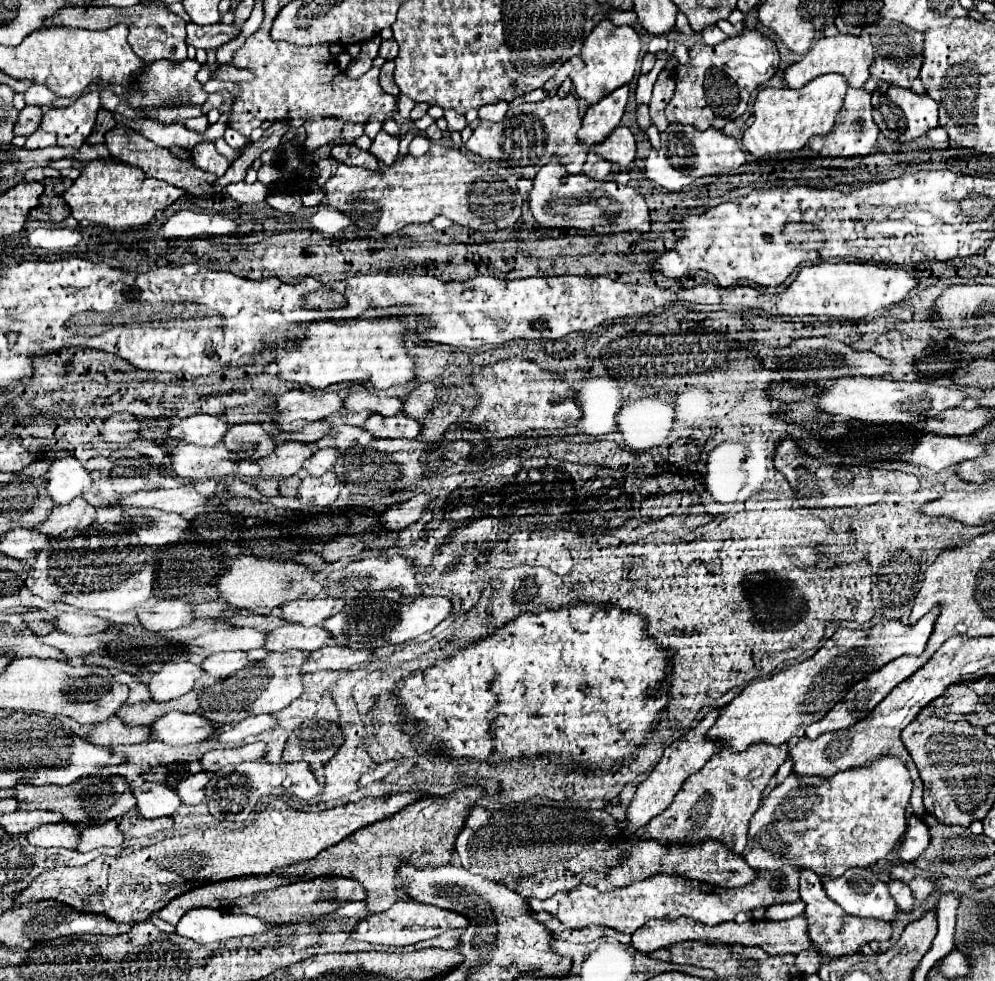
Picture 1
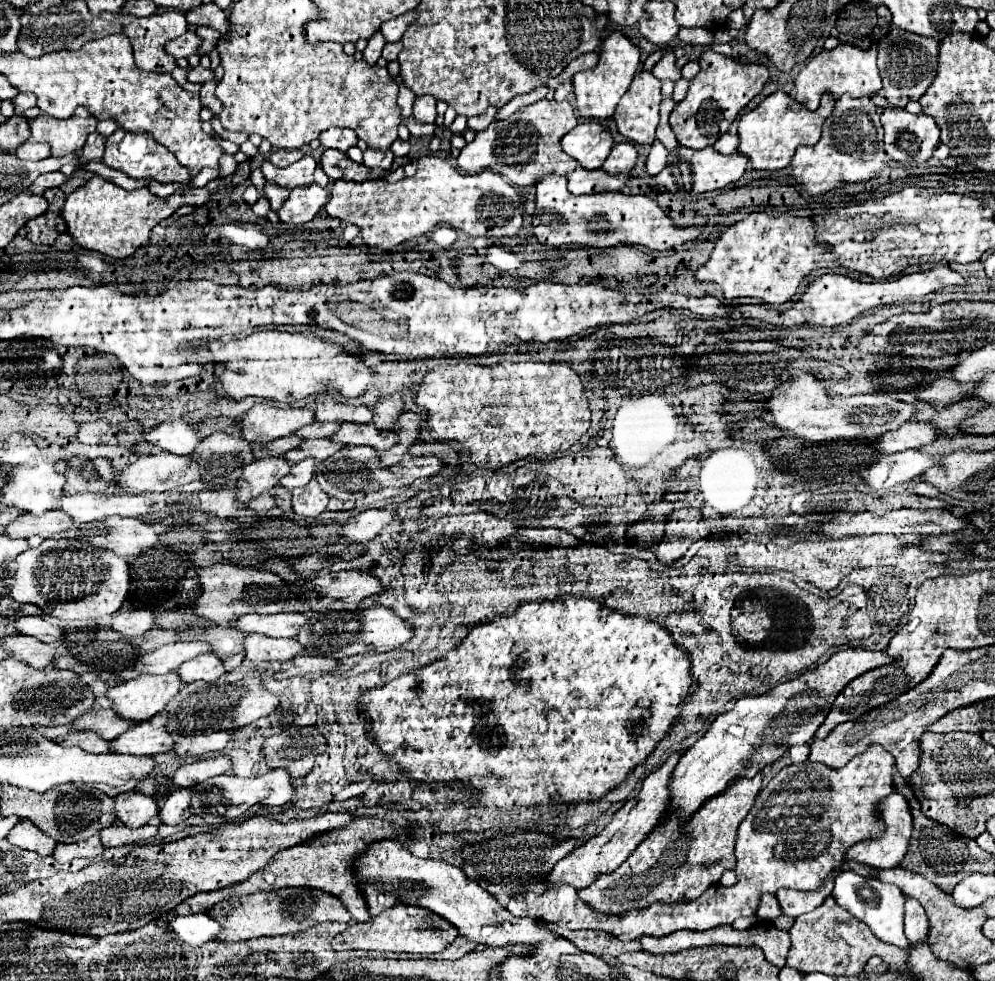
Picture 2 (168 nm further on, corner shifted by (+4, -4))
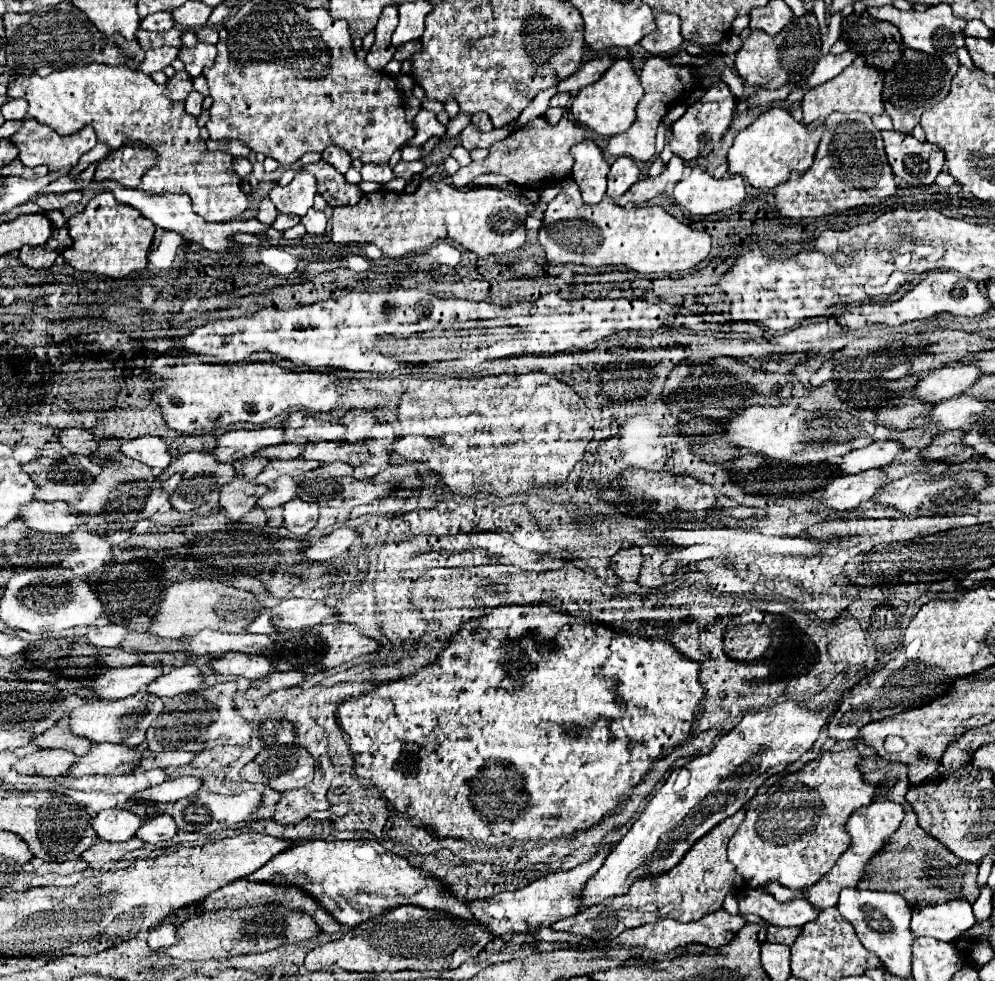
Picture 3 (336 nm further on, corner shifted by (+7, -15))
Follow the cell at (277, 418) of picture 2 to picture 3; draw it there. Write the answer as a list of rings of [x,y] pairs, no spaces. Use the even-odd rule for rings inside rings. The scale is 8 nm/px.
[[[254,428],[254,430],[230,430],[224,432],[214,448],[214,456],[218,462],[228,462],[252,456],[256,450],[266,446],[276,446],[284,442],[282,428]]]

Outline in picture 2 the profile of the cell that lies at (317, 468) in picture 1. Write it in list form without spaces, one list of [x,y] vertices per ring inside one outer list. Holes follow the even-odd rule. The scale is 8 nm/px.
[[[305,459],[301,463],[295,463],[293,469],[279,481],[287,489],[303,487],[315,477],[315,459]]]

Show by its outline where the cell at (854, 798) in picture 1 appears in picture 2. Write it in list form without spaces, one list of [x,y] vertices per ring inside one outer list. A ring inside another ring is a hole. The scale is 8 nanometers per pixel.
[[[871,745],[865,753],[853,757],[841,769],[829,769],[821,763],[809,763],[809,761],[801,765],[783,767],[759,791],[759,797],[753,809],[739,825],[739,837],[735,845],[735,857],[737,857],[735,873],[739,875],[739,881],[733,887],[713,885],[695,901],[675,901],[675,903],[657,901],[643,909],[631,909],[621,915],[607,915],[607,913],[593,909],[589,903],[581,901],[579,891],[573,889],[571,885],[559,885],[543,893],[525,893],[519,899],[511,899],[507,909],[517,917],[537,917],[537,921],[557,923],[559,927],[567,927],[567,929],[599,929],[599,931],[615,935],[619,941],[633,941],[633,939],[639,939],[641,935],[661,937],[679,929],[705,931],[717,925],[731,925],[739,917],[753,915],[755,909],[759,907],[763,893],[775,895],[783,887],[803,891],[819,889],[831,877],[833,869],[841,867],[841,863],[847,859],[847,851],[855,843],[881,837],[885,833],[885,823],[881,821],[881,815],[879,815],[879,801],[895,791],[893,767],[895,767],[893,755],[885,751],[881,745]]]

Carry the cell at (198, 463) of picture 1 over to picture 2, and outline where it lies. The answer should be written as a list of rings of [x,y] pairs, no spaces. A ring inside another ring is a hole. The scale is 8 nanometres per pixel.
[[[161,451],[155,455],[141,455],[125,471],[121,471],[115,481],[131,493],[147,493],[169,491],[175,485],[199,479],[201,475],[195,459]]]

